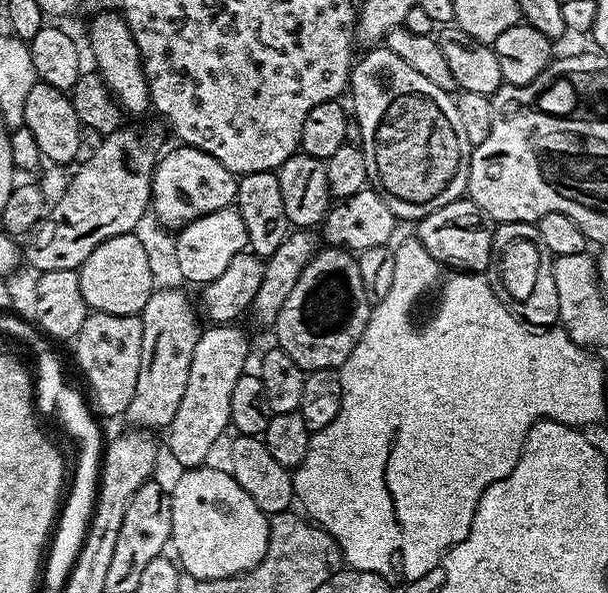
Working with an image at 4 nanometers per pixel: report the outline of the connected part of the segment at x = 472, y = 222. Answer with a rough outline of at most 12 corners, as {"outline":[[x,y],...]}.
{"outline":[[464,196],[418,219],[444,267],[486,272],[495,226]]}

